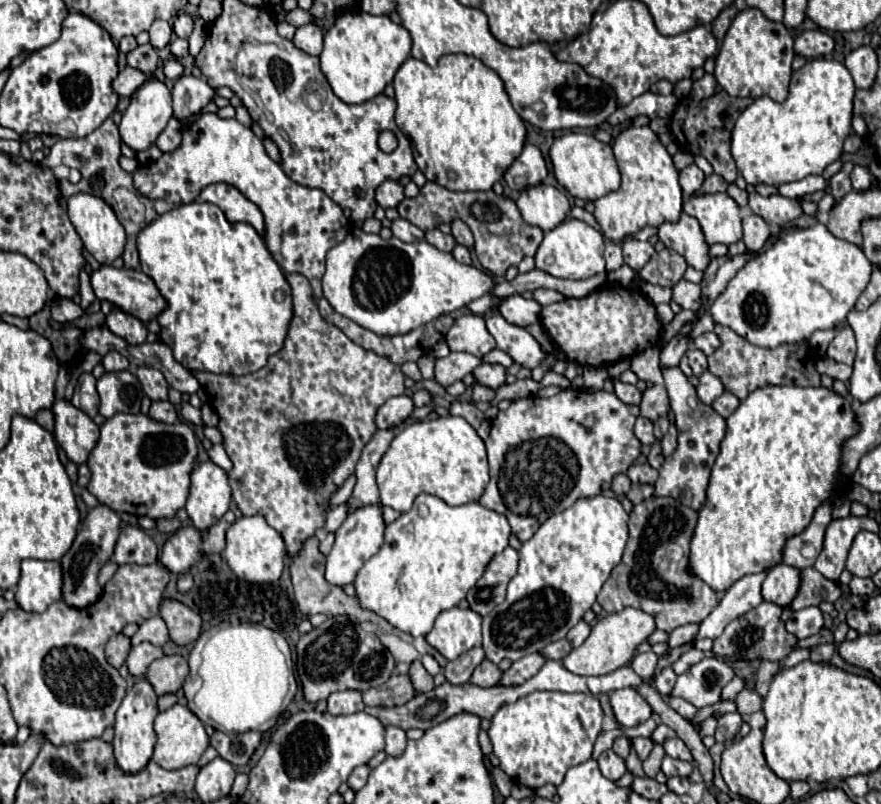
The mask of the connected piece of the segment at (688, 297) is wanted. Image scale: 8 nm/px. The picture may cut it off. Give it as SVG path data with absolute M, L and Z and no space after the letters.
M681 279L675 287L673 287L673 301L683 307L683 309L691 309L697 311L701 307L703 295L701 295L701 285L689 283L685 279Z

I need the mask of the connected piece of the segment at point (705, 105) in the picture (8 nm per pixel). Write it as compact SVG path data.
M719 91L717 95L705 99L705 101L693 101L693 99L681 99L677 111L673 113L669 121L669 131L679 145L679 149L689 151L691 155L703 155L715 169L717 175L725 177L729 183L737 177L737 167L731 157L731 131L737 121L737 117L743 113L743 109L749 105L749 99L731 97L725 91Z

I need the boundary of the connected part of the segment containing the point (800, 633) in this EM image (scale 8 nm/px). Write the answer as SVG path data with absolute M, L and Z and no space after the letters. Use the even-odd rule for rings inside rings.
M819 607L799 609L787 621L789 633L797 635L799 639L805 639L809 635L817 635L821 631L821 627L823 627L823 613Z

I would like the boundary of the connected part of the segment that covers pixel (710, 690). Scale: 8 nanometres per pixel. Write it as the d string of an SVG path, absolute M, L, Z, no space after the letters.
M705 657L677 677L671 697L681 697L695 707L707 707L721 699L721 689L733 677L735 673L729 663L717 657Z

